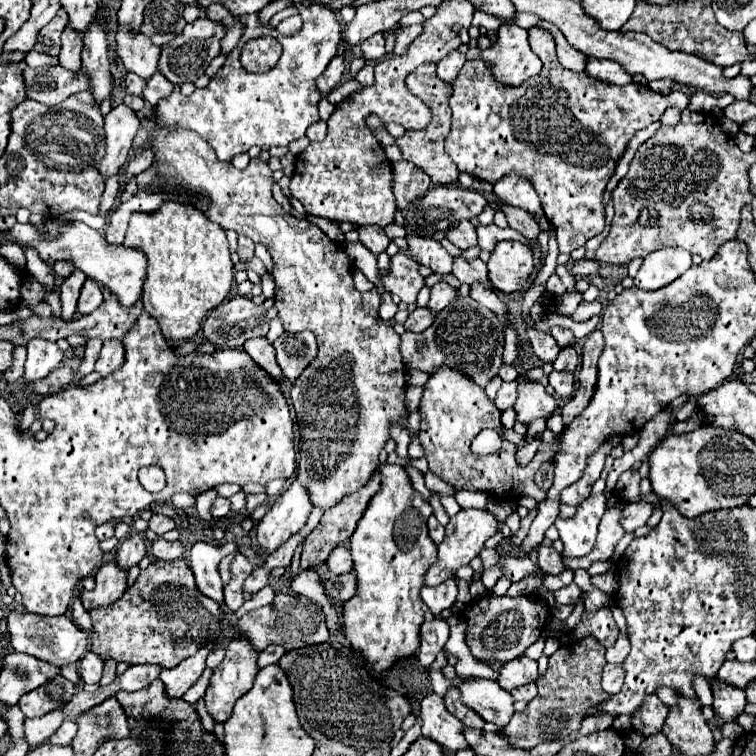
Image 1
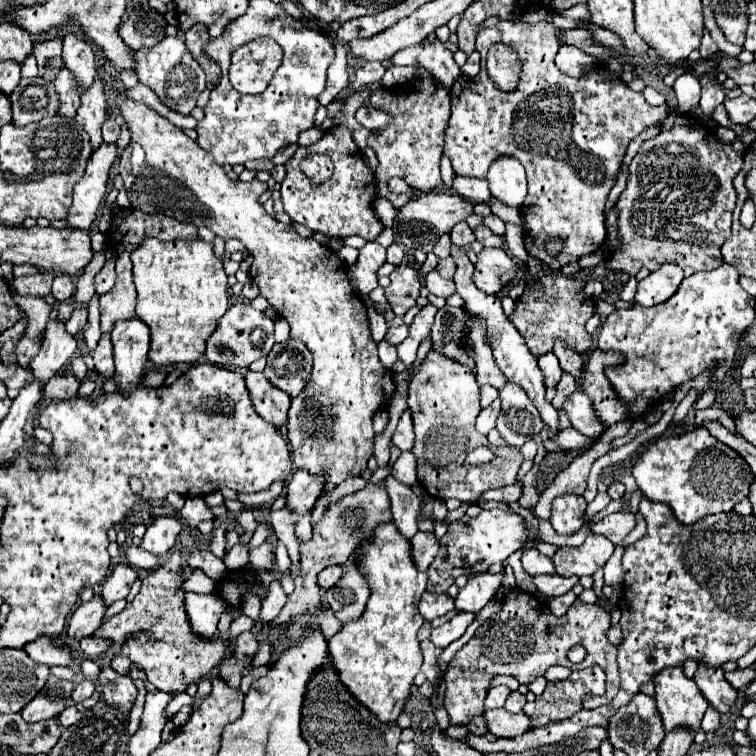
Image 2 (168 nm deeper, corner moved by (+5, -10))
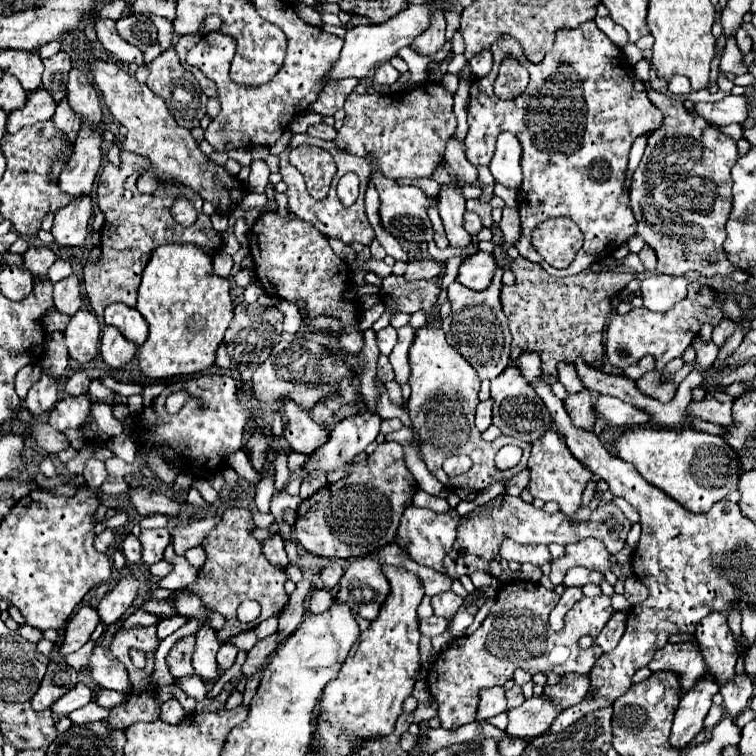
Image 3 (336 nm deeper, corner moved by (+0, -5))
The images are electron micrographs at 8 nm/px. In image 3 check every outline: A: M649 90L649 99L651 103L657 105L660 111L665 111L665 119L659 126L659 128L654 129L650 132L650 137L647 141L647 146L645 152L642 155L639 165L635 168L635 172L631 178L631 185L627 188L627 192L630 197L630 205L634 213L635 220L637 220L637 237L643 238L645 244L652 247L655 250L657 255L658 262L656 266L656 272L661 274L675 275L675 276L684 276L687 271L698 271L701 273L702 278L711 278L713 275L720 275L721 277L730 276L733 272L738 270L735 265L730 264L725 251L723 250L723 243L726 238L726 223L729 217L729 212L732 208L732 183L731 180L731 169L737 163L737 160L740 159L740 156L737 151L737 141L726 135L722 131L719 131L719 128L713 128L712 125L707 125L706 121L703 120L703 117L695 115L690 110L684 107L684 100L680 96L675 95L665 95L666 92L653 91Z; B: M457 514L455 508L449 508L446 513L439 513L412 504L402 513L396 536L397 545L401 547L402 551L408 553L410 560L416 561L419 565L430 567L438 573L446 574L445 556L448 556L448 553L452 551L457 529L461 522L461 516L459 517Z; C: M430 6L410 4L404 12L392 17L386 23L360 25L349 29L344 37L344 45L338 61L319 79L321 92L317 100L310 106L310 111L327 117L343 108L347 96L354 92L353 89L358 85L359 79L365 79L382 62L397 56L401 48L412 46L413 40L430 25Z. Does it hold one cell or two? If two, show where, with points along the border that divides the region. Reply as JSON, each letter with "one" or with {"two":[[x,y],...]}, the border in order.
{"A":"one","B":"one","C":{"two":[[358,80],[355,77],[347,77],[345,79],[333,80],[321,87]]}}

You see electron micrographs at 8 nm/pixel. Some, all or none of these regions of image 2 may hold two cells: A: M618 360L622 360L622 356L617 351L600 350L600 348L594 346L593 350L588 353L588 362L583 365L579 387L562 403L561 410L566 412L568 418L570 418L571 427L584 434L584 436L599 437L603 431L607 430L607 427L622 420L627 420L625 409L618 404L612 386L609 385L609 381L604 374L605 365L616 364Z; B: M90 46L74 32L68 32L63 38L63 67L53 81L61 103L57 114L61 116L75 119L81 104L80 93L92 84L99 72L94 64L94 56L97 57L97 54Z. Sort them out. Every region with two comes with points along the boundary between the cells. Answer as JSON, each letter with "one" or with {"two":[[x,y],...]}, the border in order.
{"A":{"two":[[578,387],[588,396],[592,412],[603,430]]},"B":{"two":[[63,66],[75,77],[79,93]]}}

